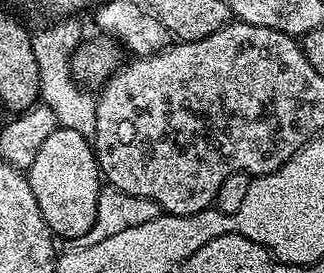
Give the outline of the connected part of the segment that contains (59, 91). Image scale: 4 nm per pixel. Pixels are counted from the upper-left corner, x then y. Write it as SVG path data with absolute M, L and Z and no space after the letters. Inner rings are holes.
M58 18L55 24L47 26L43 32L35 31L32 36L32 50L36 54L36 66L40 66L40 100L46 104L52 114L56 114L58 127L76 130L76 134L84 134L88 138L96 134L96 99L83 85L74 79L74 71L70 63L74 57L74 51L84 39L82 28L77 24L74 18Z

